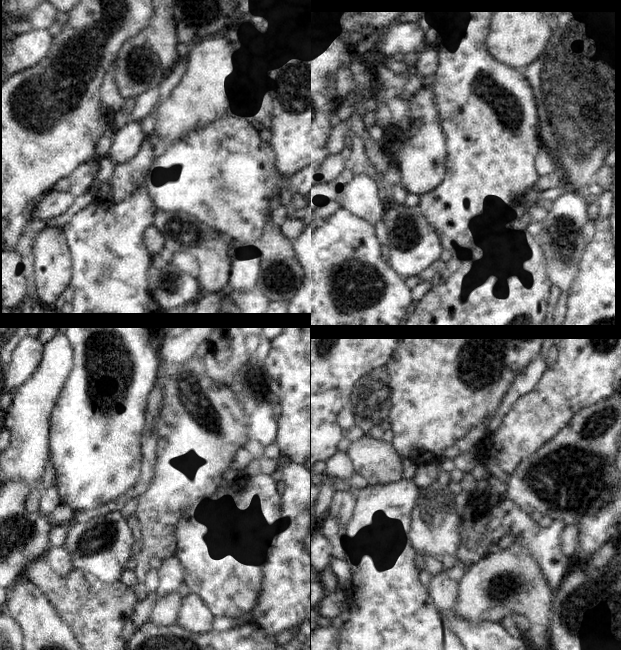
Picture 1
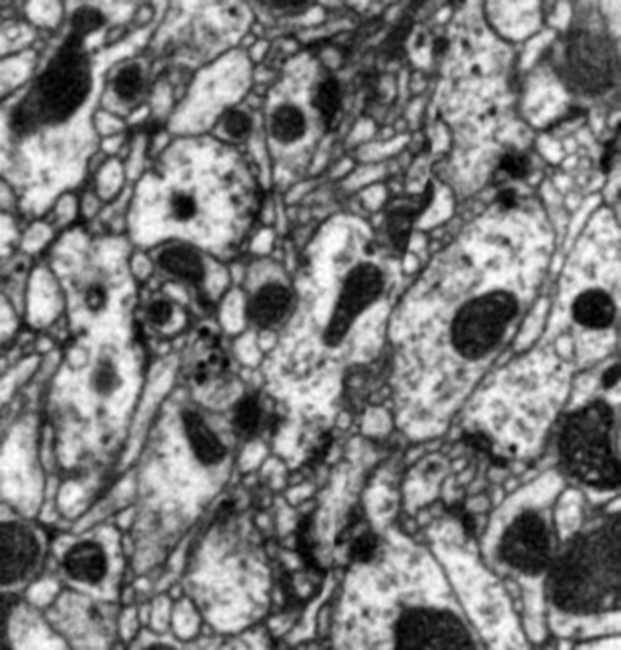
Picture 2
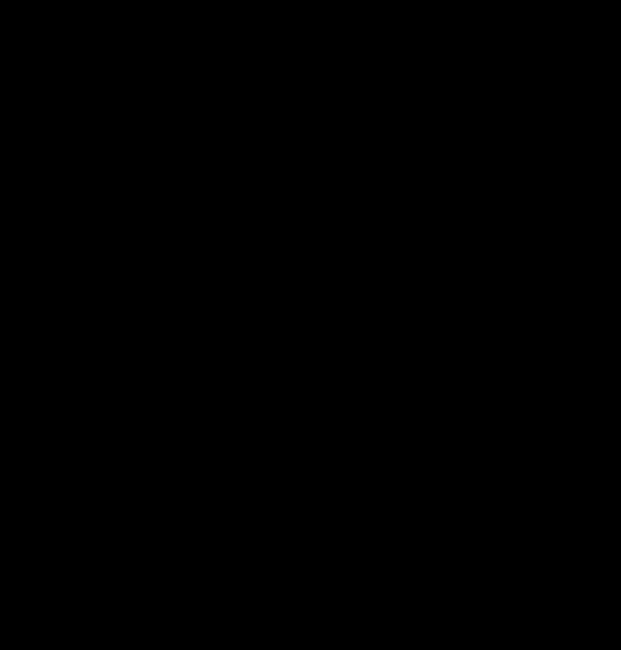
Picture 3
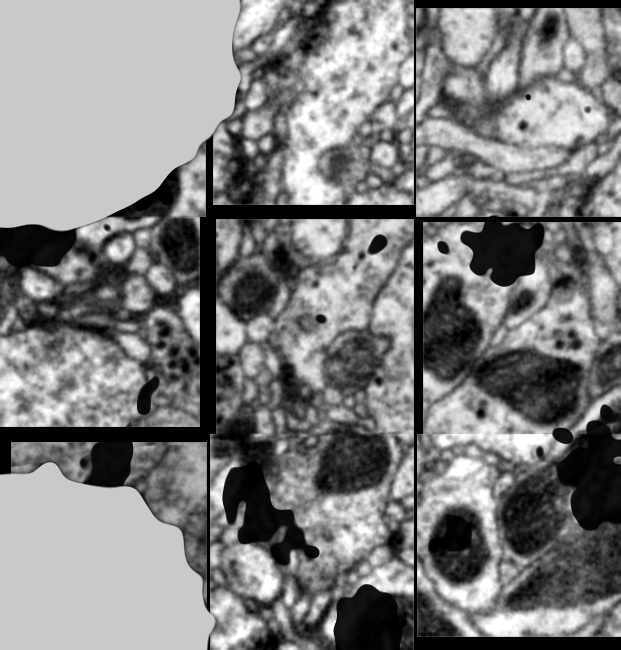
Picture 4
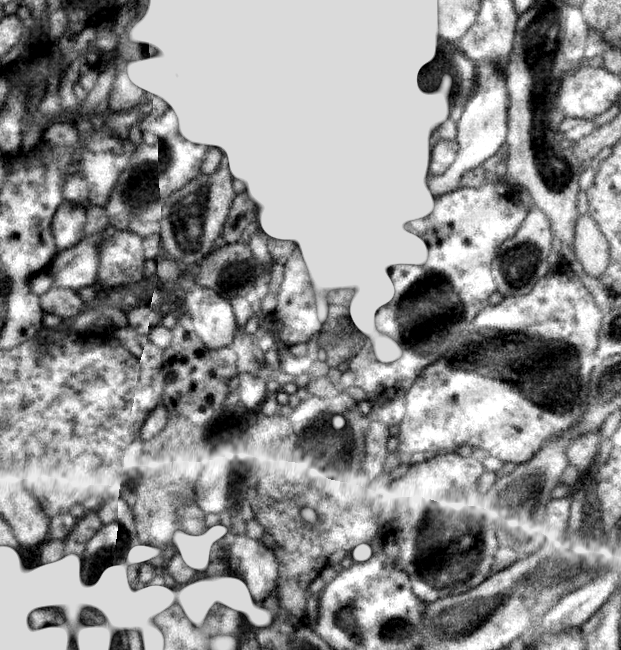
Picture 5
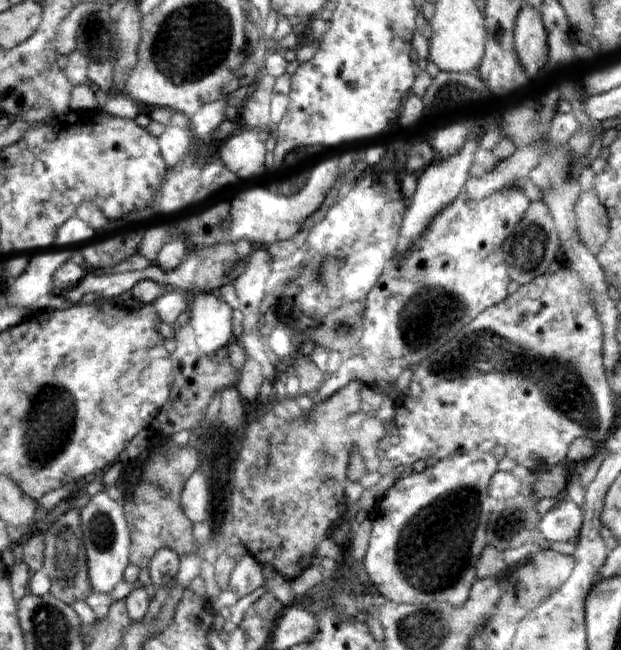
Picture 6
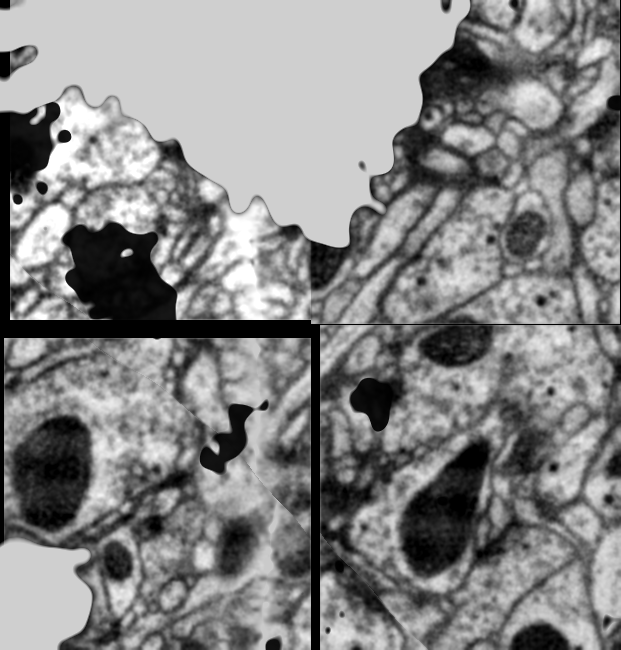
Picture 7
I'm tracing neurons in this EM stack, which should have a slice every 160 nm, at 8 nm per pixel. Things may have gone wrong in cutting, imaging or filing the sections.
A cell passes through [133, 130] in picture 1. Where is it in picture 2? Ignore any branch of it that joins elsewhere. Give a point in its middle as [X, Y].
[109, 179]

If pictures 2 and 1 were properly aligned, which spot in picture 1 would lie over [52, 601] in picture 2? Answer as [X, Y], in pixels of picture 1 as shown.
[55, 587]

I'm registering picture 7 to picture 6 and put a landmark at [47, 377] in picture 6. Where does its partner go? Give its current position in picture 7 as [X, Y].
[66, 423]

